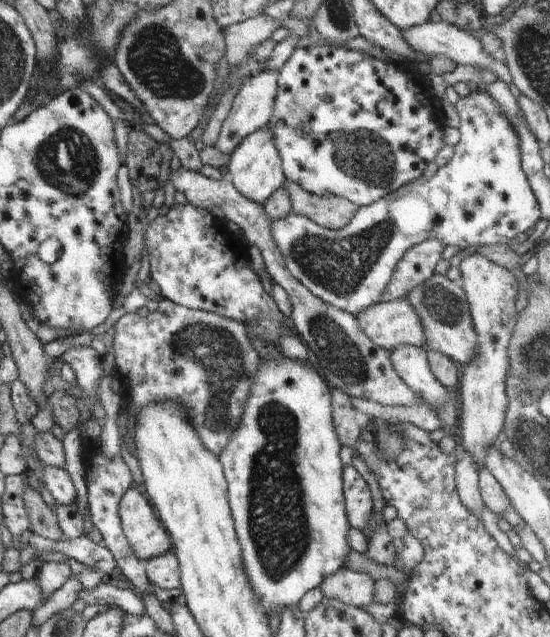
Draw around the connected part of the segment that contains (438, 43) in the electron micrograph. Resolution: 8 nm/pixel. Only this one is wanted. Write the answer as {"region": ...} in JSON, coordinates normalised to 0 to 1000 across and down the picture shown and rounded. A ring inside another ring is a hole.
{"region":[[[807,31],[791,35],[771,35],[742,46],[729,49],[735,64],[744,69],[756,82],[773,85],[775,88],[787,86],[811,86],[818,89],[822,96],[831,102],[855,100],[858,104],[869,104],[871,107],[884,107],[895,110],[920,133],[927,133],[933,129],[925,108],[916,97],[898,93],[893,86],[887,86],[875,72],[871,61],[858,58],[851,52],[836,47],[822,38],[811,36]]]}

